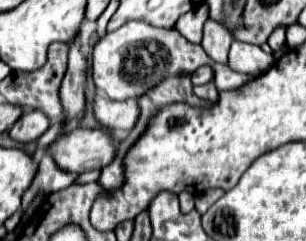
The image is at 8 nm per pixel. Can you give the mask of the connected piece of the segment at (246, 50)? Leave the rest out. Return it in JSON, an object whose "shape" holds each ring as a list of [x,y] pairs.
{"shape":[[[233,41],[229,59],[227,59],[227,67],[243,75],[259,77],[261,73],[265,73],[265,69],[269,69],[269,65],[273,65],[273,61],[275,57],[265,53],[261,47],[243,43],[243,41]]]}

